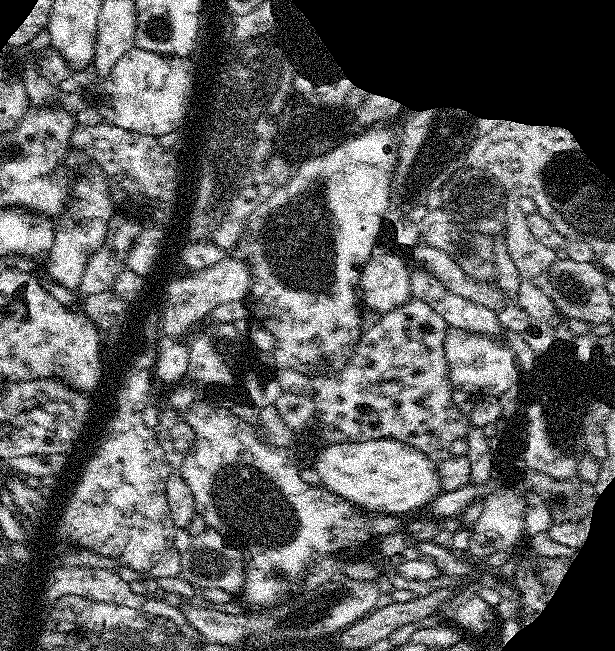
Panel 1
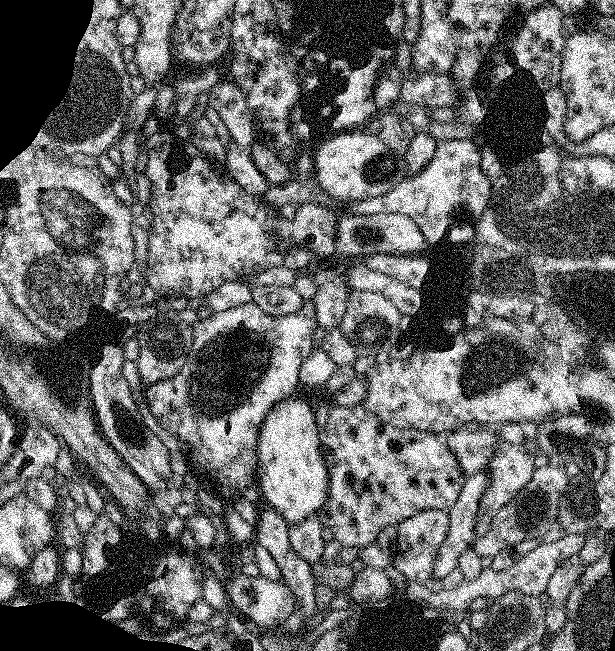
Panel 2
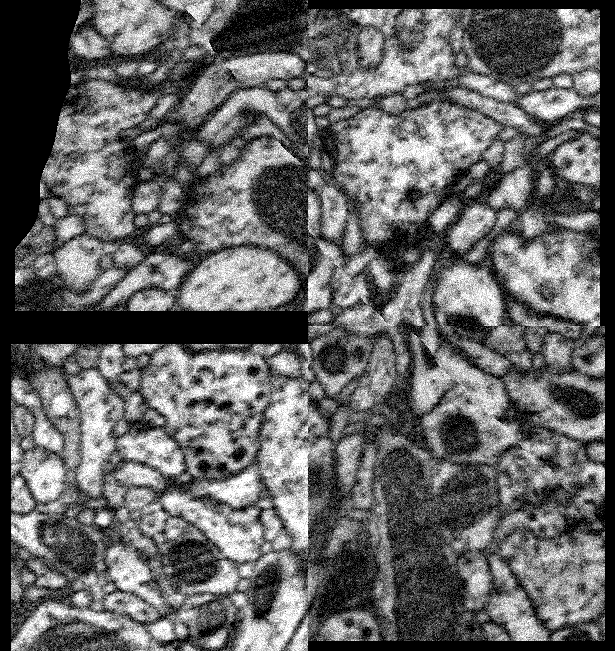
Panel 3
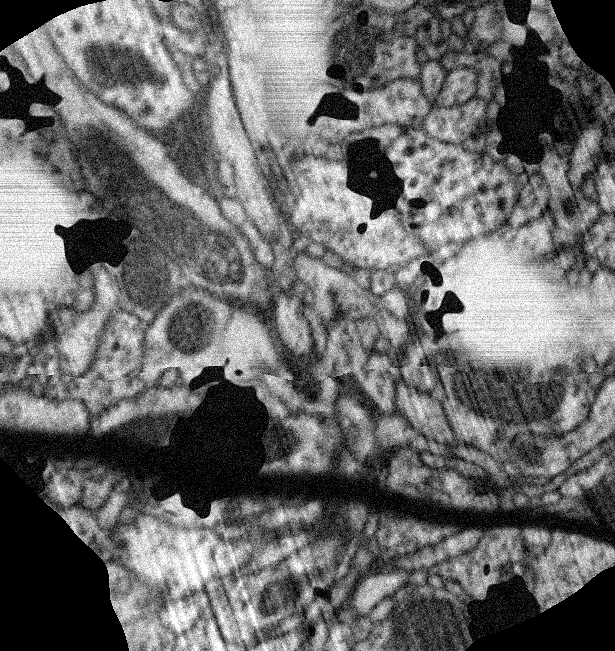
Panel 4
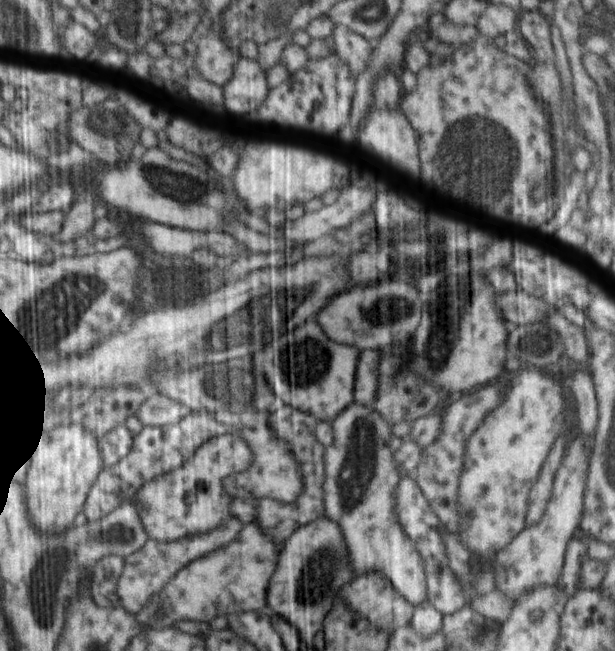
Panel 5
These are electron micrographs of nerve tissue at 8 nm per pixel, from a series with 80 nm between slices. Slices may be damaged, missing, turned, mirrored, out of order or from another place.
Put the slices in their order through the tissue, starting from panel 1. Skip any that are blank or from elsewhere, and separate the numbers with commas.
1, 2, 3, 4, 5

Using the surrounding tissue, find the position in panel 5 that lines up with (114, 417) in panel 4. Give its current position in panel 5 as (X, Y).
(325, 500)

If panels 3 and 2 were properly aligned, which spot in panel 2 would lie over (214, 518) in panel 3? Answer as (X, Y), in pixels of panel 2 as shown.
(489, 486)

